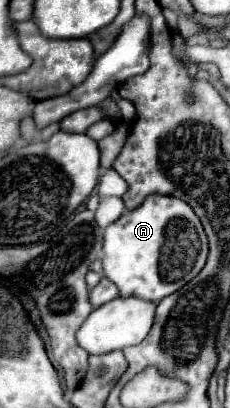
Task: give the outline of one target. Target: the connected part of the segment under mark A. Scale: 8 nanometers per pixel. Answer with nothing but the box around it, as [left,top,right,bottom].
[103,196,209,302]

